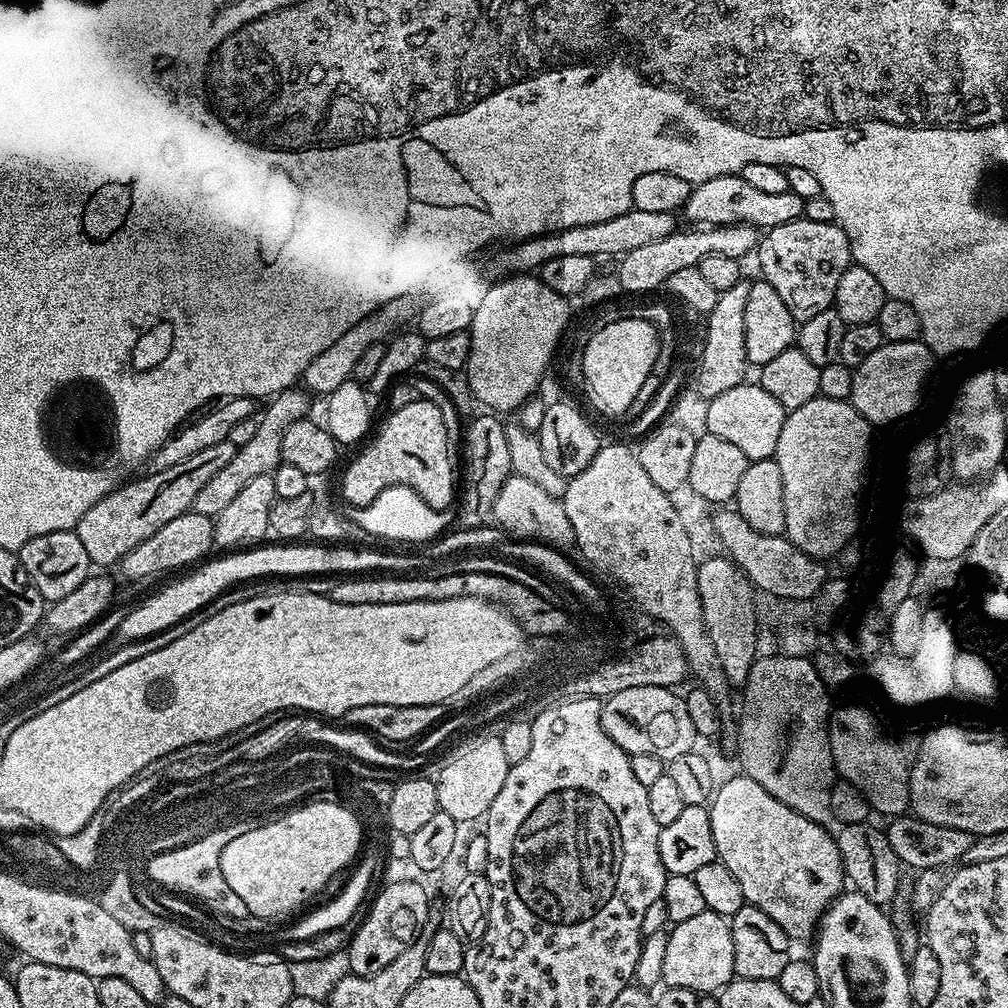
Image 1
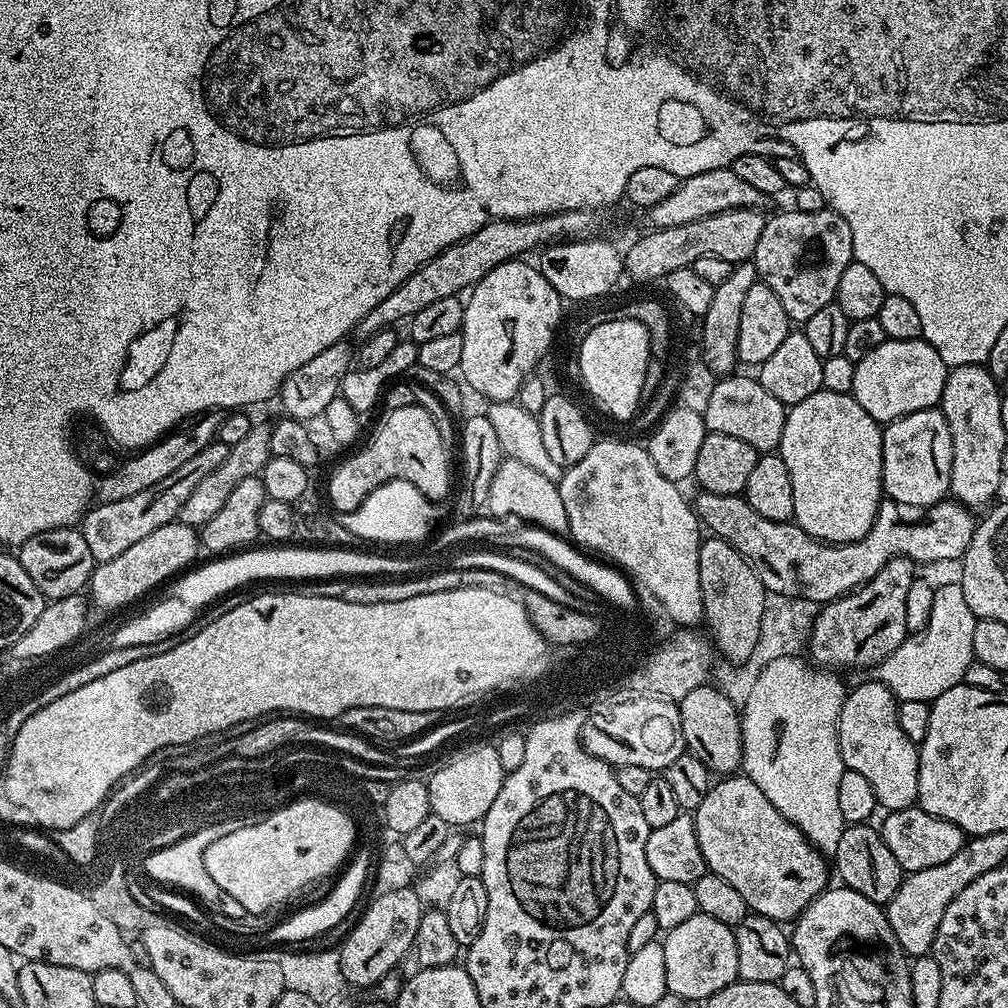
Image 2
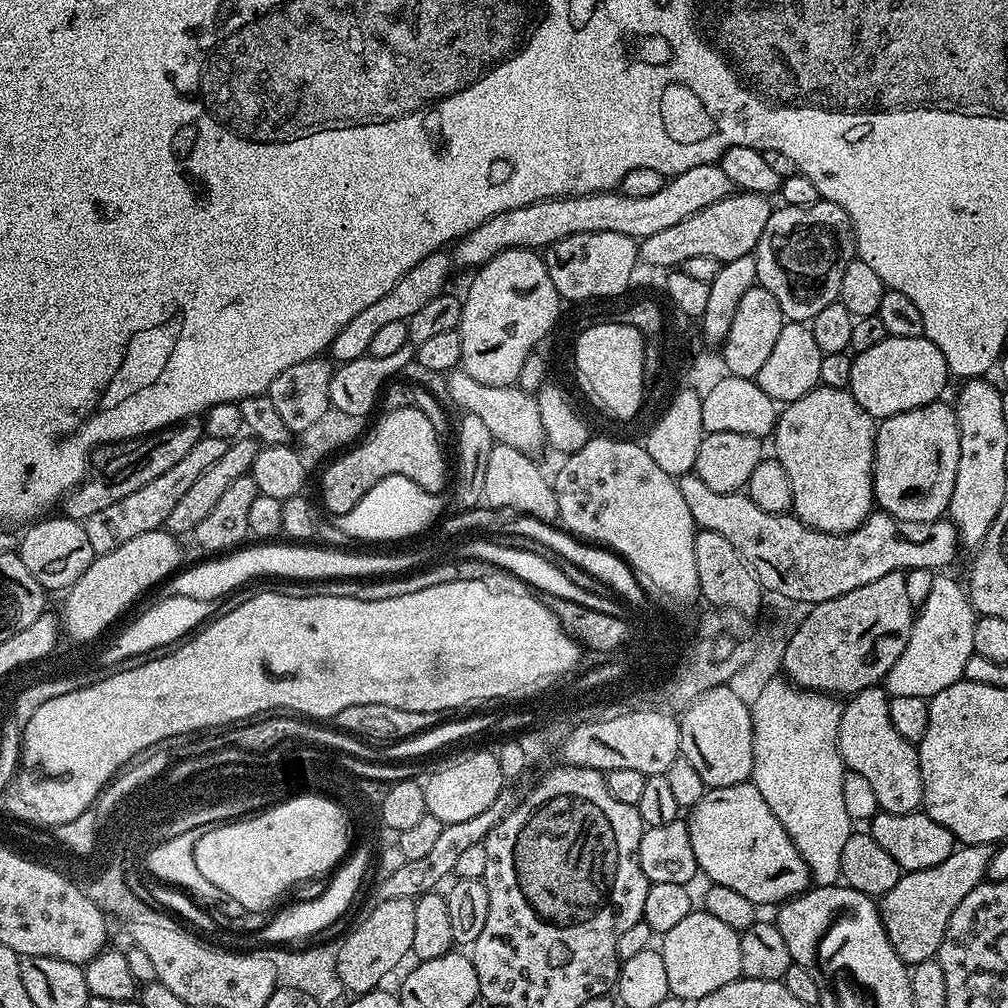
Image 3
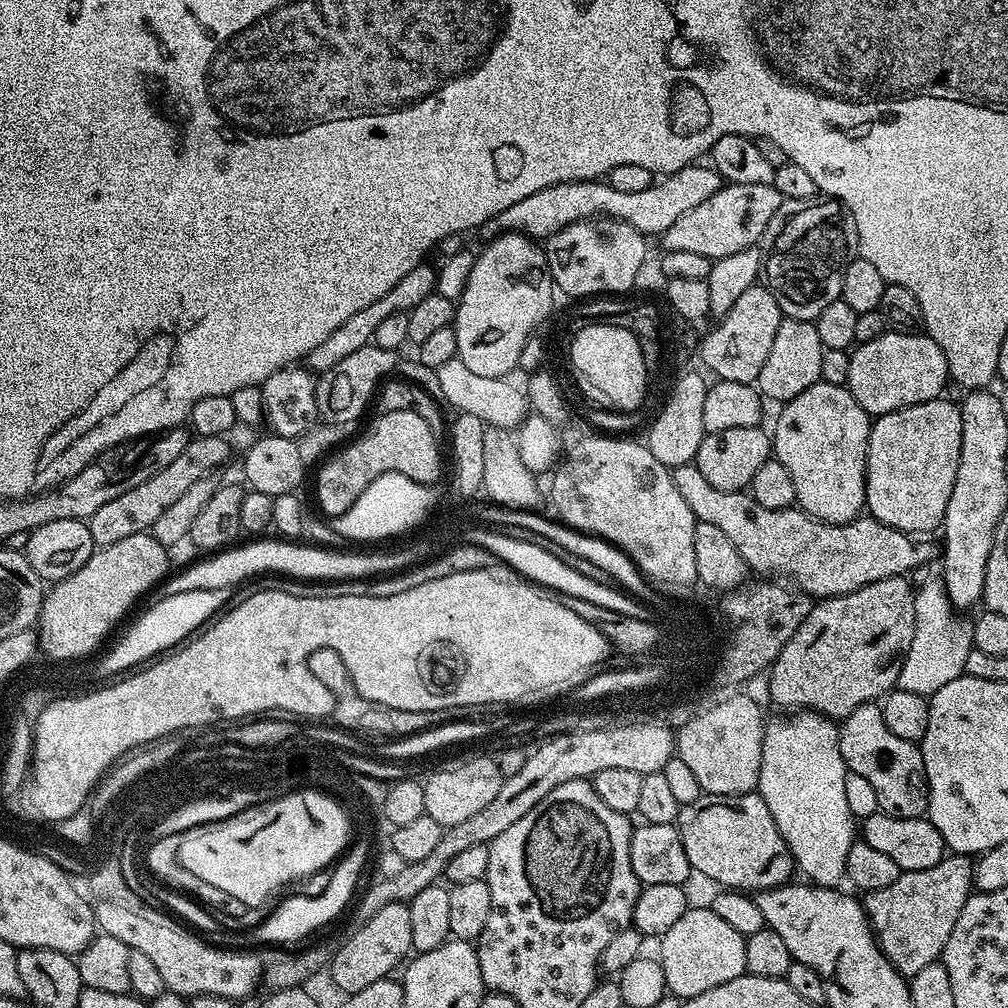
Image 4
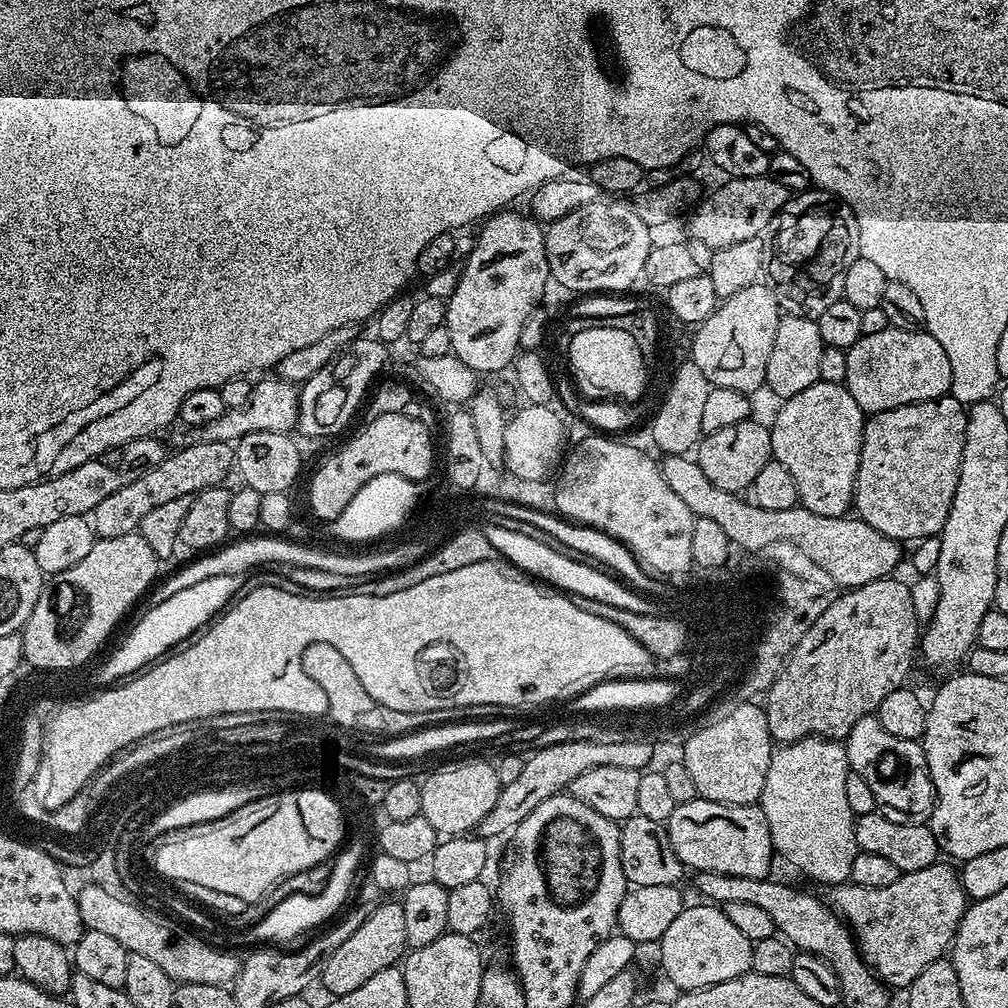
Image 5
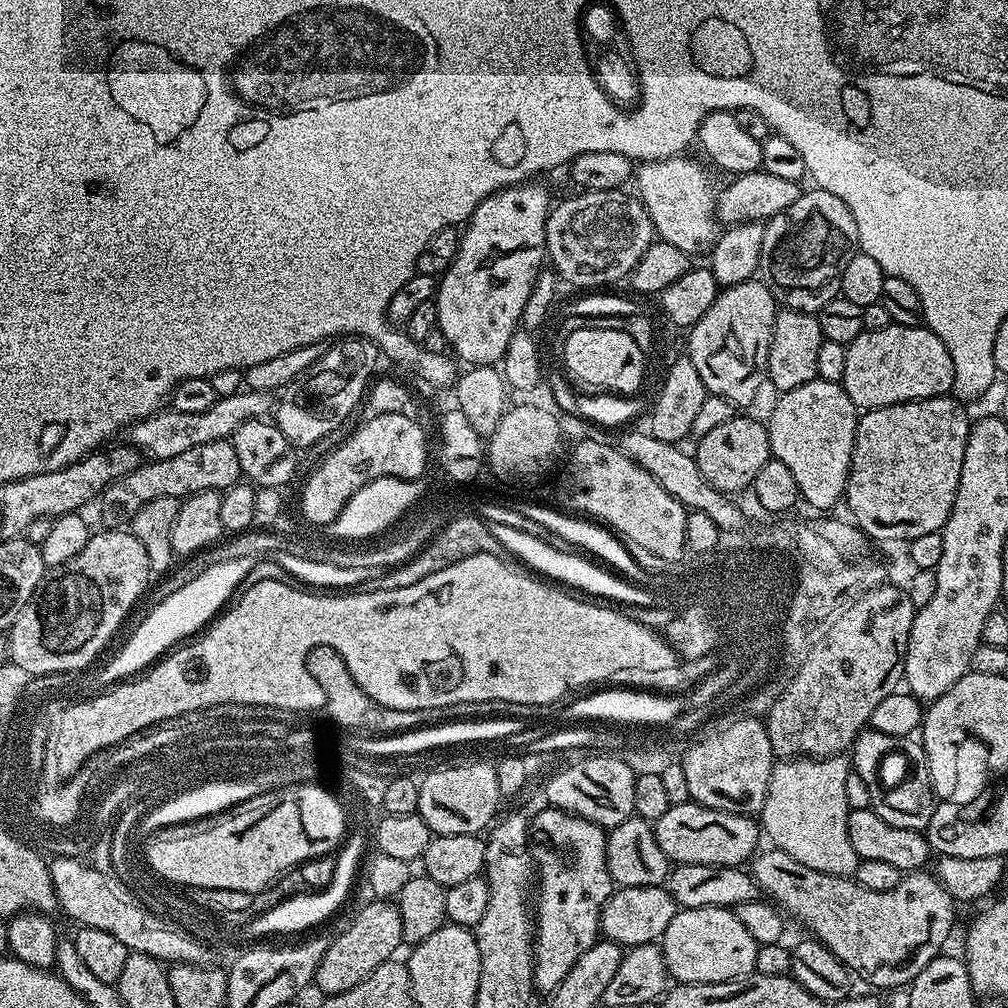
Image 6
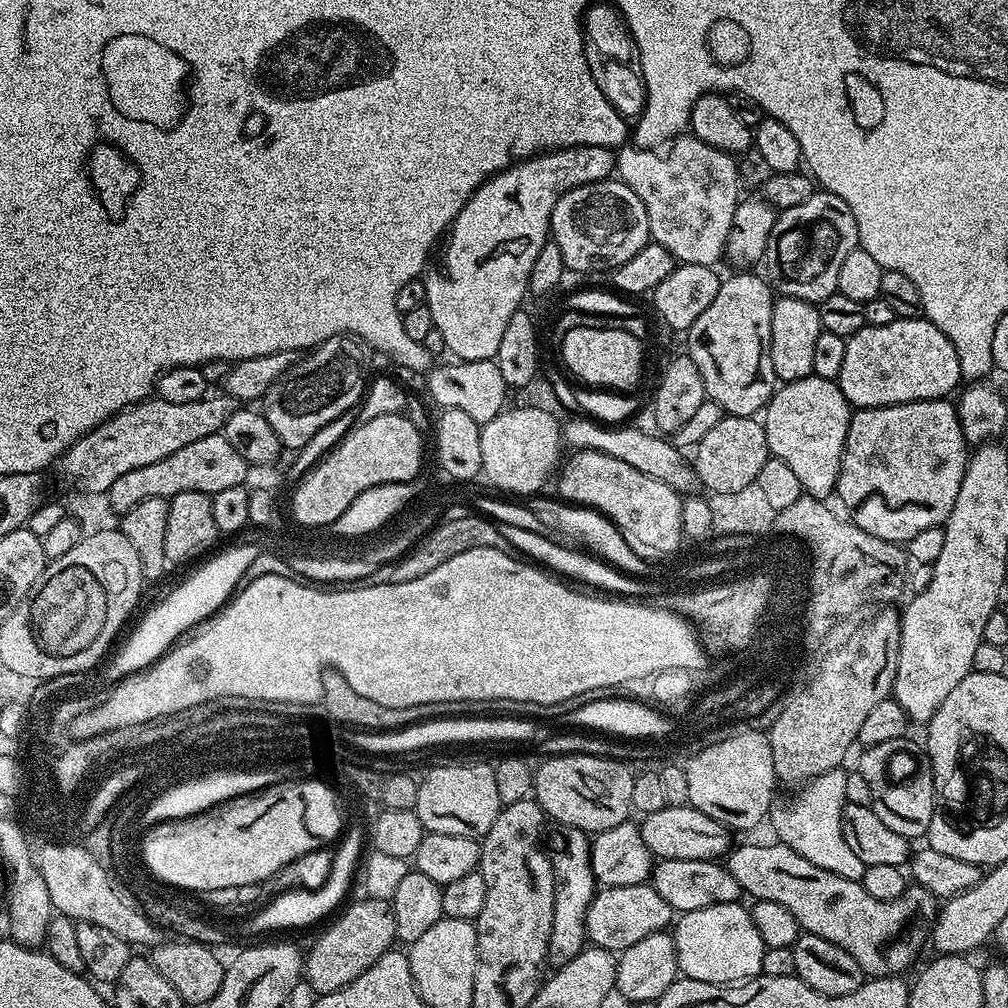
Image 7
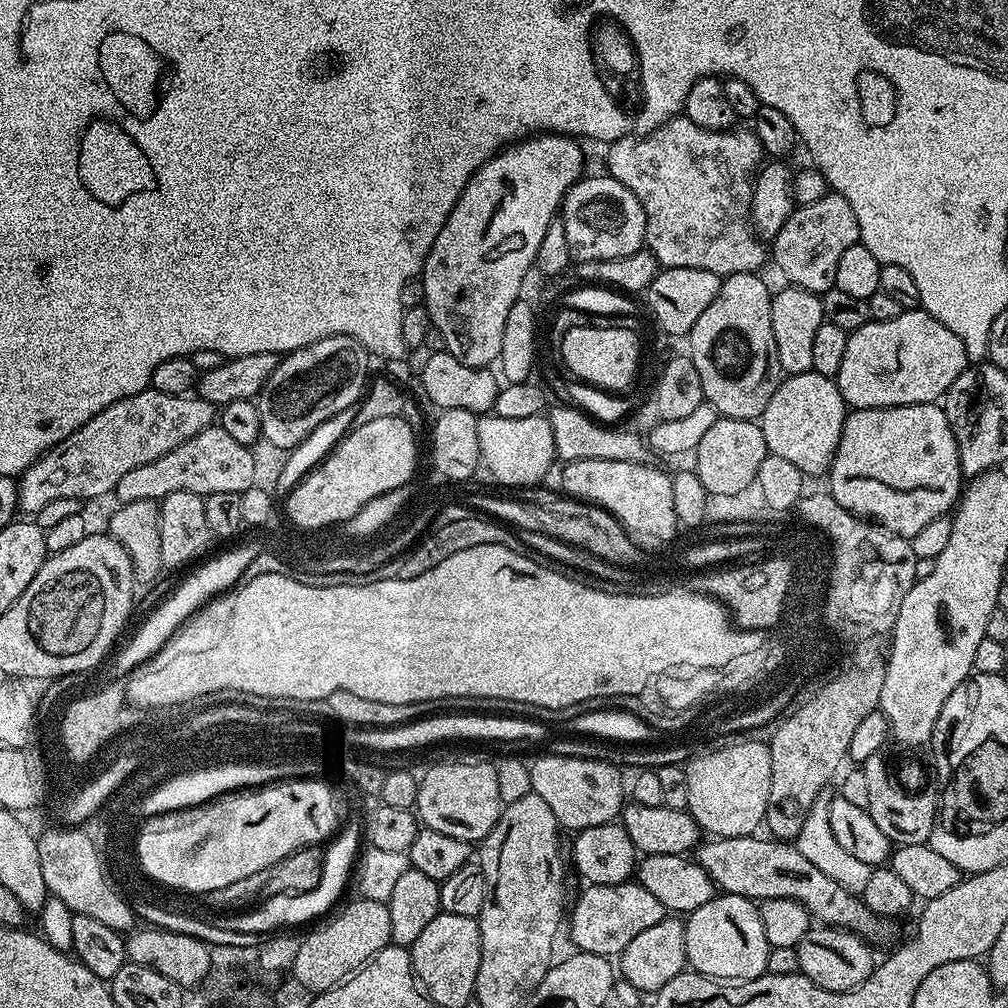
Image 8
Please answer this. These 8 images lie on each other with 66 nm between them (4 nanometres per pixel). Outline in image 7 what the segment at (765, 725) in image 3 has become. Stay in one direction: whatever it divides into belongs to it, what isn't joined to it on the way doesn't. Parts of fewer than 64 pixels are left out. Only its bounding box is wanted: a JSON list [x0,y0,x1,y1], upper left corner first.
[770,767,866,881]

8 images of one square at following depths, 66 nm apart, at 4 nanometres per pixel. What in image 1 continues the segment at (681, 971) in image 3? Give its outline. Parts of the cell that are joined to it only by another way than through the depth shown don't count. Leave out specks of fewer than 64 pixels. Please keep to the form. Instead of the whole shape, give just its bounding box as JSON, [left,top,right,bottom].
[661,910,736,994]

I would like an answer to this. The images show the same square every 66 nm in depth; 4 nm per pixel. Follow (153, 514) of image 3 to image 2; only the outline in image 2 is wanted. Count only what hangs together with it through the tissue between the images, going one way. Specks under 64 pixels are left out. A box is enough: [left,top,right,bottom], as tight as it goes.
[79,442,229,562]

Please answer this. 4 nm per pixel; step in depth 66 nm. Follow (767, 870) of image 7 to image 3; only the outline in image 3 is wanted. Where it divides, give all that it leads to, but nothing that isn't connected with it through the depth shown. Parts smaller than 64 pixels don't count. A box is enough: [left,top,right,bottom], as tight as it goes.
[879,844,993,964]

